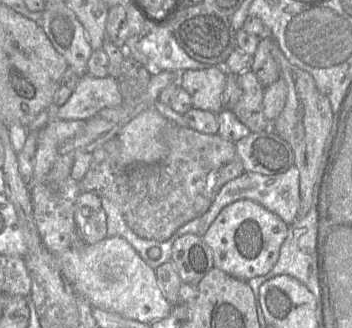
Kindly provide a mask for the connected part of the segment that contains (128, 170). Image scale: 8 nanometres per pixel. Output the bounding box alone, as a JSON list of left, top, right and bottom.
[79,121,244,242]

